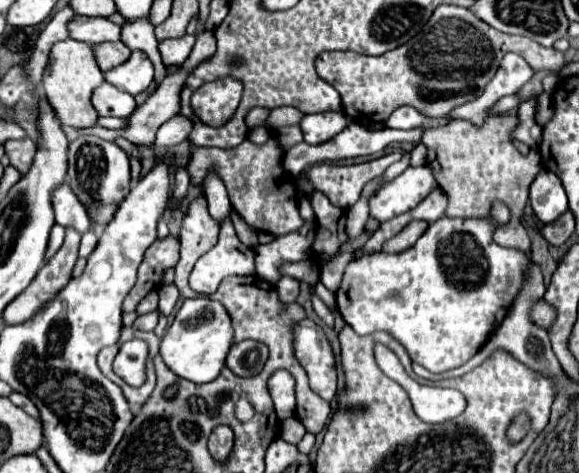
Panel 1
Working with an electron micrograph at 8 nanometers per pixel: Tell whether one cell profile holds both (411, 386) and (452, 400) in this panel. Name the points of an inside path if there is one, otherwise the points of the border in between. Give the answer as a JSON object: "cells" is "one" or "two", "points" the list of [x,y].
{"cells":"one","points":[[428,400],[453,395]]}

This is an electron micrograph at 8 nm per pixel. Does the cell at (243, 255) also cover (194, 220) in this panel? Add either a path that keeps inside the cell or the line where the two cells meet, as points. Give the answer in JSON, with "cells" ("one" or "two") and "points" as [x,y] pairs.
{"cells":"two","points":[[199,296],[189,286],[188,281],[197,260],[217,244],[220,223]]}

